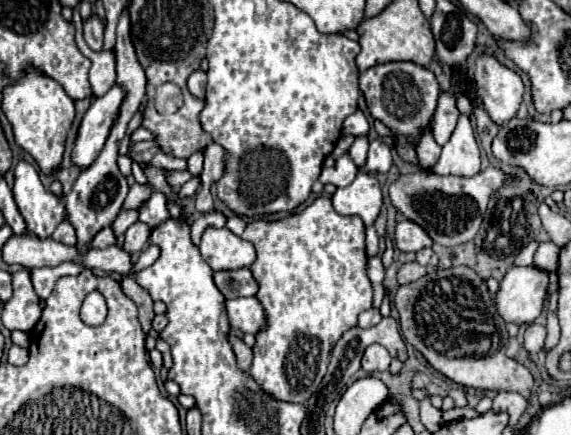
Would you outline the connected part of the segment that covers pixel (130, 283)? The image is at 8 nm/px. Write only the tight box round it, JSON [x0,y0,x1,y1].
[122,276,154,334]

